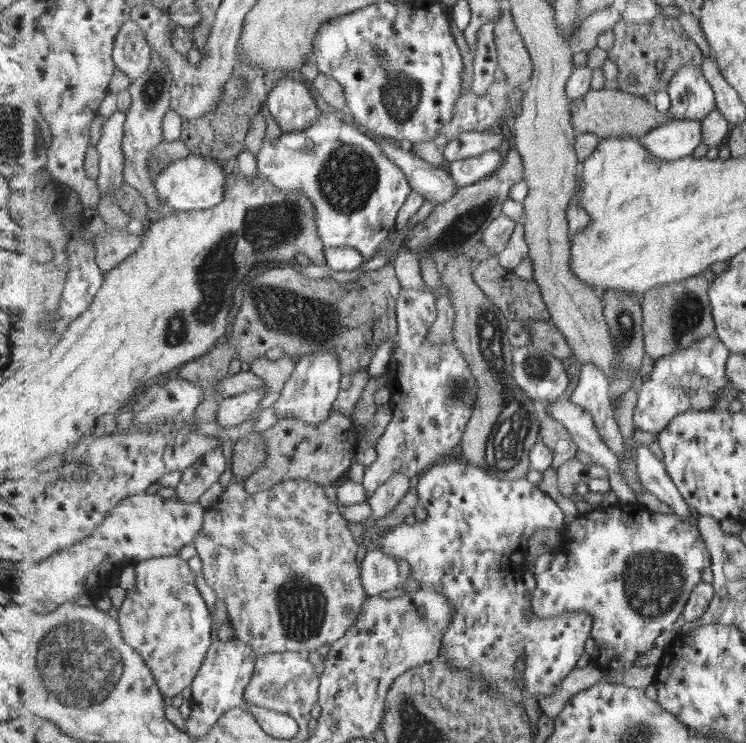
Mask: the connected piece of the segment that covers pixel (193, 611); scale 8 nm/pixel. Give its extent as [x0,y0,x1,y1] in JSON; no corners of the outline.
[118,556,211,696]

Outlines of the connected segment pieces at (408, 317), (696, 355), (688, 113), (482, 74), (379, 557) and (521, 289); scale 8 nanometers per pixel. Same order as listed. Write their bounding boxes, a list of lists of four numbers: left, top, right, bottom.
[[364,288,480,501],[634,335,730,435],[666,65,717,122],[471,21,500,95],[360,550,405,596],[473,256,551,321]]

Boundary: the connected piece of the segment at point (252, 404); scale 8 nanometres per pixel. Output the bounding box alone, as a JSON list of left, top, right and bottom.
[218,389,267,426]

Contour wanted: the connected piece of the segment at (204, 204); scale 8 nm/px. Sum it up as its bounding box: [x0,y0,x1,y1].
[153,154,228,212]

